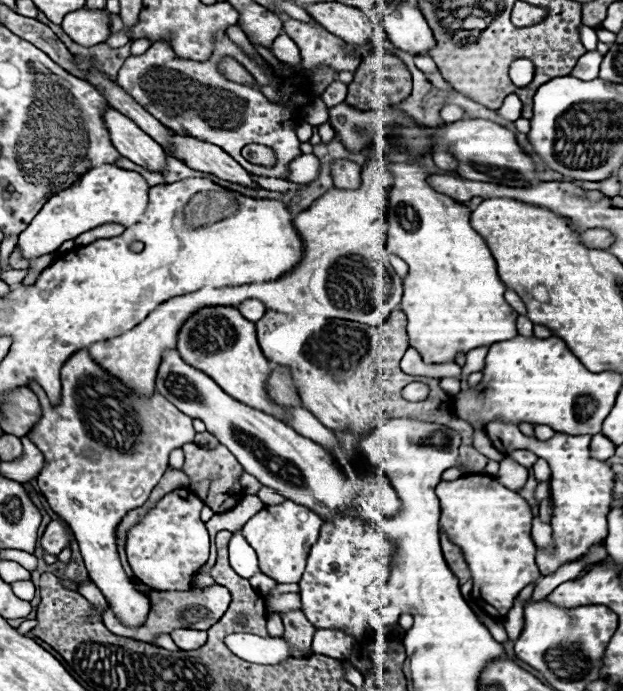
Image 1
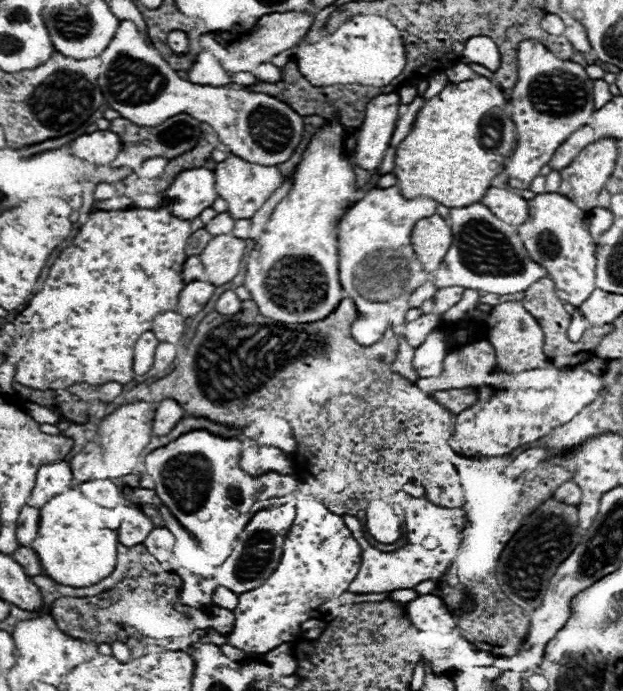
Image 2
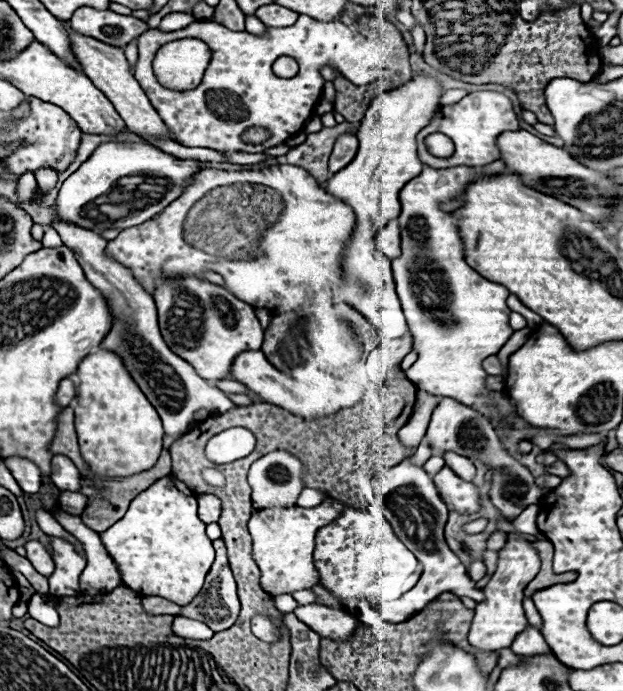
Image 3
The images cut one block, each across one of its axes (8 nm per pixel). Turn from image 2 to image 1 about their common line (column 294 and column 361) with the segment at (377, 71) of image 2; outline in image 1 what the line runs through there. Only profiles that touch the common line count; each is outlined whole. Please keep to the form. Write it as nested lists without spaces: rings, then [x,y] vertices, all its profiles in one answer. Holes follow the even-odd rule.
[[[286,20],[284,34],[288,34],[298,44],[300,62],[296,66],[290,66],[286,62],[280,62],[280,66],[272,66],[266,60],[262,66],[246,56],[240,46],[236,46],[224,32],[220,32],[214,42],[214,52],[206,62],[176,58],[170,44],[166,40],[160,40],[158,44],[152,44],[142,56],[128,56],[118,72],[116,82],[166,128],[172,128],[174,132],[180,132],[184,136],[198,136],[198,140],[218,144],[250,174],[282,178],[288,172],[288,162],[302,154],[300,140],[296,138],[296,128],[302,124],[302,108],[310,106],[310,100],[314,96],[308,86],[308,74],[318,68],[332,68],[336,74],[344,70],[356,72],[362,62],[362,58],[354,54],[360,50],[356,44],[342,42],[318,24]],[[222,56],[236,58],[260,86],[274,84],[278,100],[272,102],[256,88],[248,88],[244,84],[222,78],[222,74],[216,70],[216,64]],[[246,144],[264,144],[272,148],[272,152],[276,154],[276,164],[266,168],[246,162],[240,156],[240,150]]]

